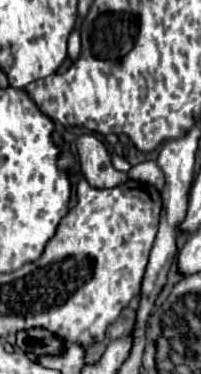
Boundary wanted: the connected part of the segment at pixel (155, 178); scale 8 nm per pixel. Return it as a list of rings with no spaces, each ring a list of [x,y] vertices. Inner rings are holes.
[[[142,162],[142,164],[132,166],[130,172],[128,172],[128,178],[136,180],[136,182],[150,184],[156,190],[162,190],[164,188],[164,174],[162,174],[162,170],[158,168],[156,162]]]

